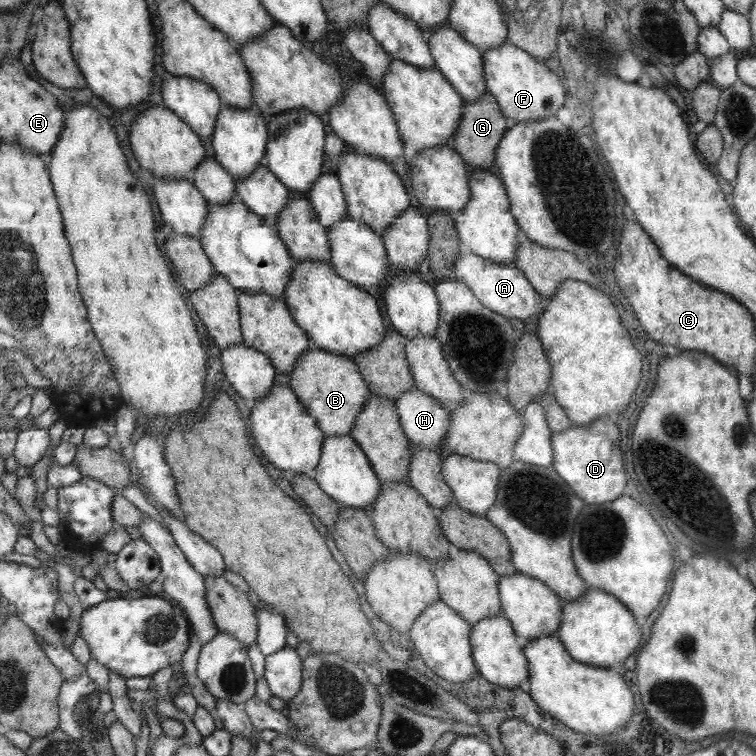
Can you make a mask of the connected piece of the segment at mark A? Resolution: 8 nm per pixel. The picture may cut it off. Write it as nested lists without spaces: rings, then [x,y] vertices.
[[[468,251],[460,252],[454,263],[453,273],[456,279],[466,283],[475,298],[489,310],[495,311],[495,314],[500,314],[505,319],[524,321],[531,316],[537,317],[542,312],[545,301],[530,285],[526,275],[513,264],[493,263]]]

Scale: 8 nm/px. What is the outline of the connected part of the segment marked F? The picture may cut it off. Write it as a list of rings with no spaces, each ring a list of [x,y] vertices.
[[[503,41],[503,45],[481,52],[484,63],[486,90],[501,108],[502,115],[509,123],[535,121],[555,116],[563,104],[563,88],[559,78],[535,62],[533,56]]]

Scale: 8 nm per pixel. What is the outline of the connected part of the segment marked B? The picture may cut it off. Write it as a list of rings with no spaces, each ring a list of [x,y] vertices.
[[[315,347],[309,348],[299,357],[298,364],[289,372],[288,385],[309,414],[322,429],[325,436],[349,435],[355,420],[370,400],[370,390],[362,378],[358,365],[351,358],[336,355]]]

